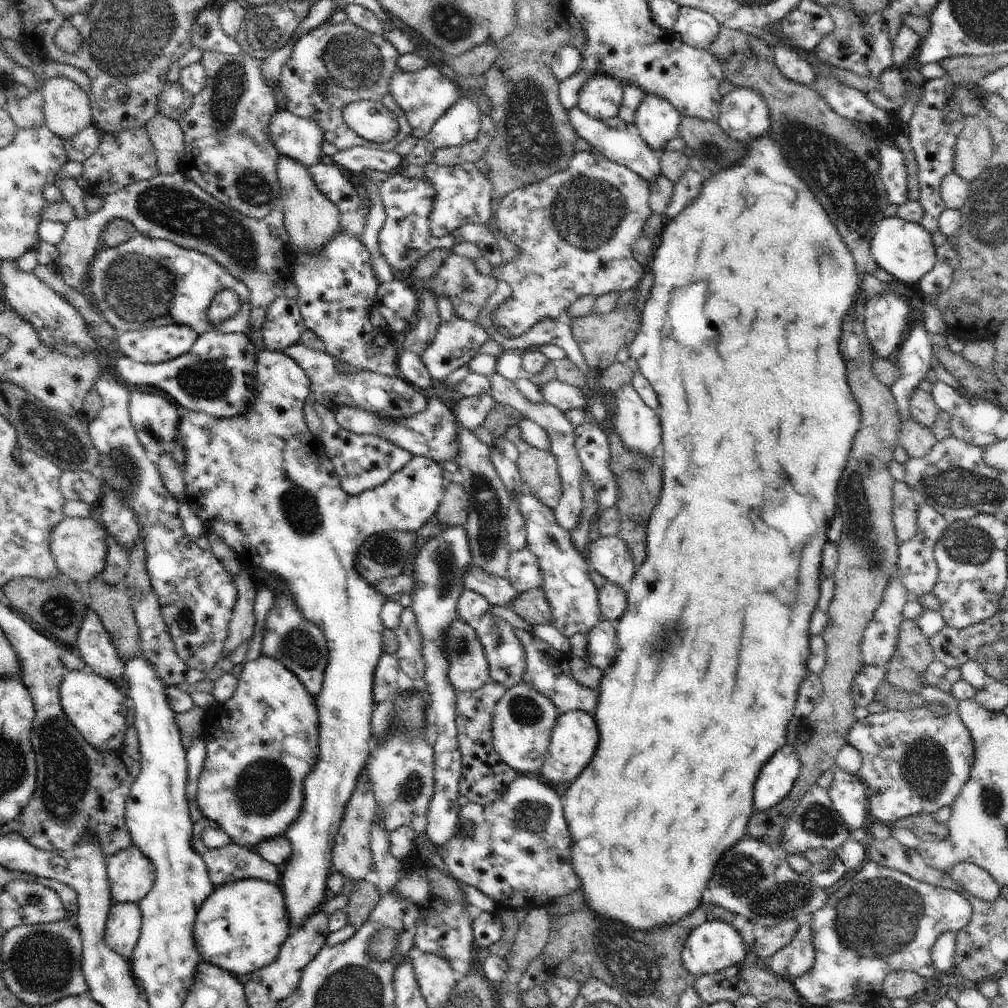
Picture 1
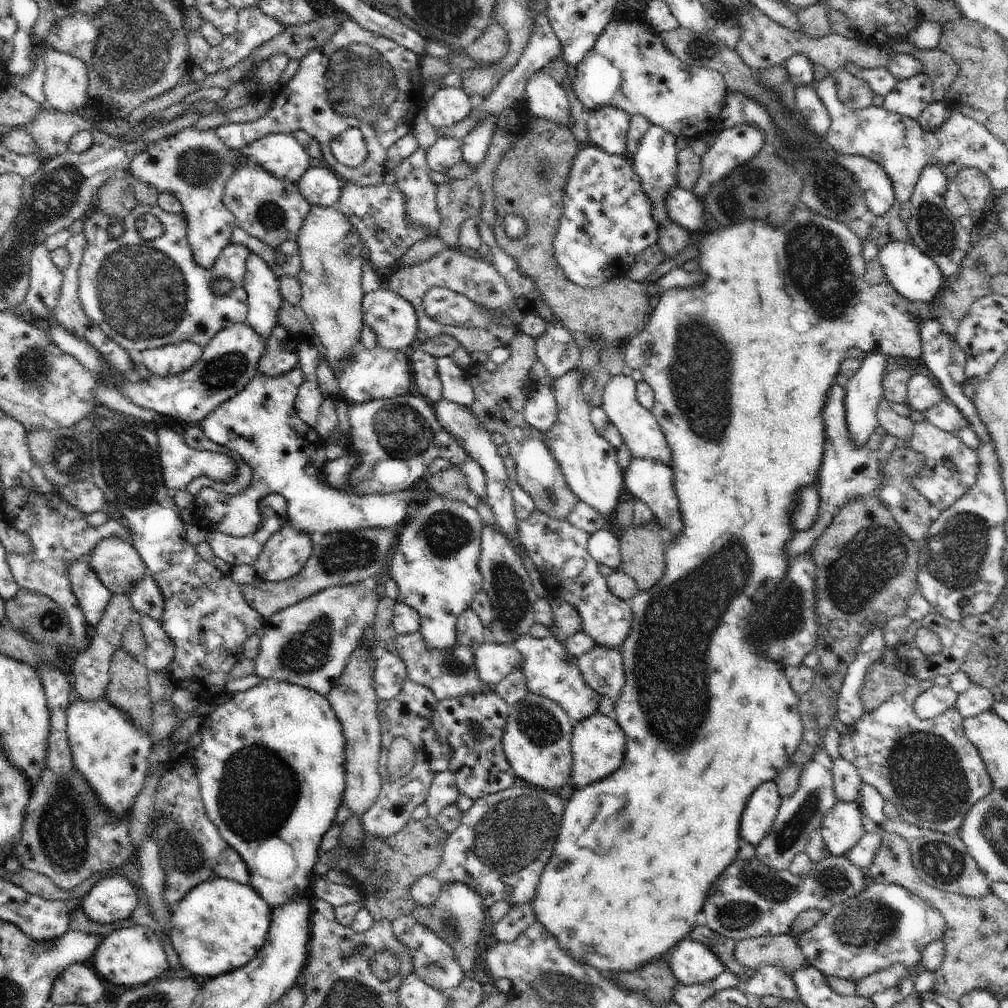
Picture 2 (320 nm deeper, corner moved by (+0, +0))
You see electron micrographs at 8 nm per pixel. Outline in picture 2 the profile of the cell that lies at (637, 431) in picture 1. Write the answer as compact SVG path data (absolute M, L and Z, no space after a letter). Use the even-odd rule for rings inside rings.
M634 459L625 470L625 490L628 495L640 499L653 512L653 518L670 533L673 538L678 536L684 528L680 508L678 508L678 498L674 492L675 482L673 470L660 461L652 459Z

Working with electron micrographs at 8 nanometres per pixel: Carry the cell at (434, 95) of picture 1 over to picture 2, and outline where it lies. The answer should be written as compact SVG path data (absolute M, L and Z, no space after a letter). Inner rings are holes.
M442 85L424 106L426 120L439 130L462 122L473 109L474 99L464 89Z

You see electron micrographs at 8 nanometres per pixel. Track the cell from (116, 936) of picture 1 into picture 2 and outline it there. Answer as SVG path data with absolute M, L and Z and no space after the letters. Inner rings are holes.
M138 924L120 928L107 935L95 950L92 967L100 978L112 982L114 986L126 988L143 986L146 982L170 972L168 957L159 936Z

